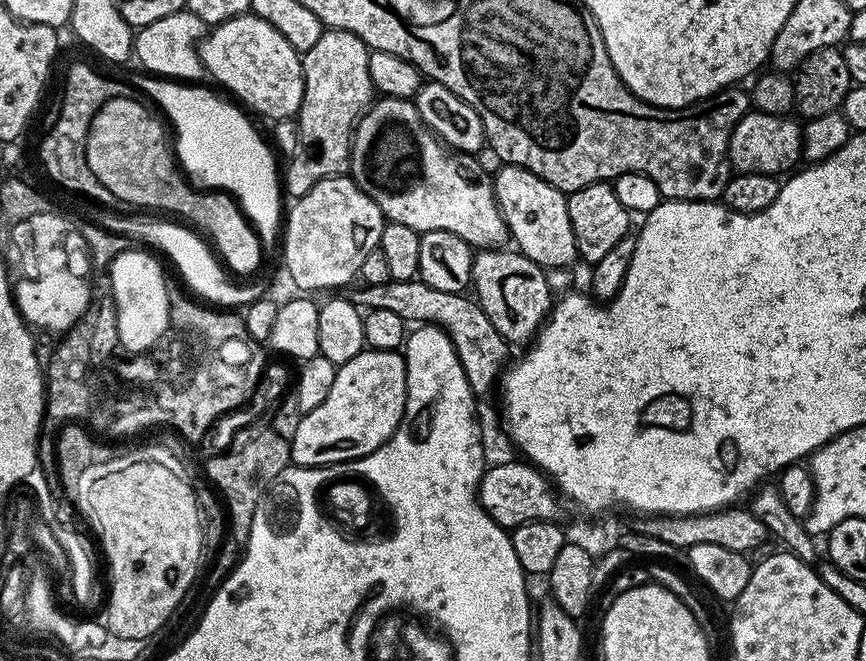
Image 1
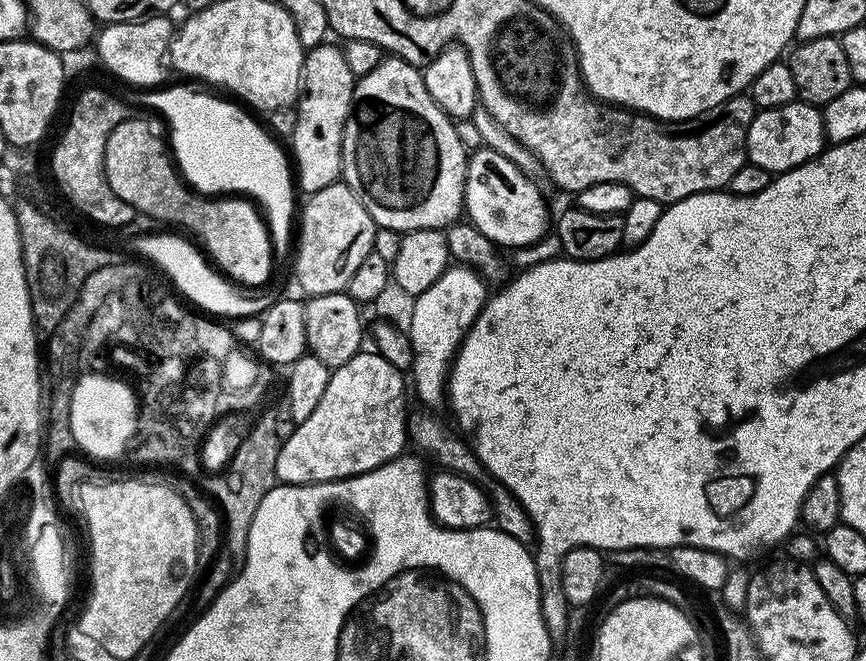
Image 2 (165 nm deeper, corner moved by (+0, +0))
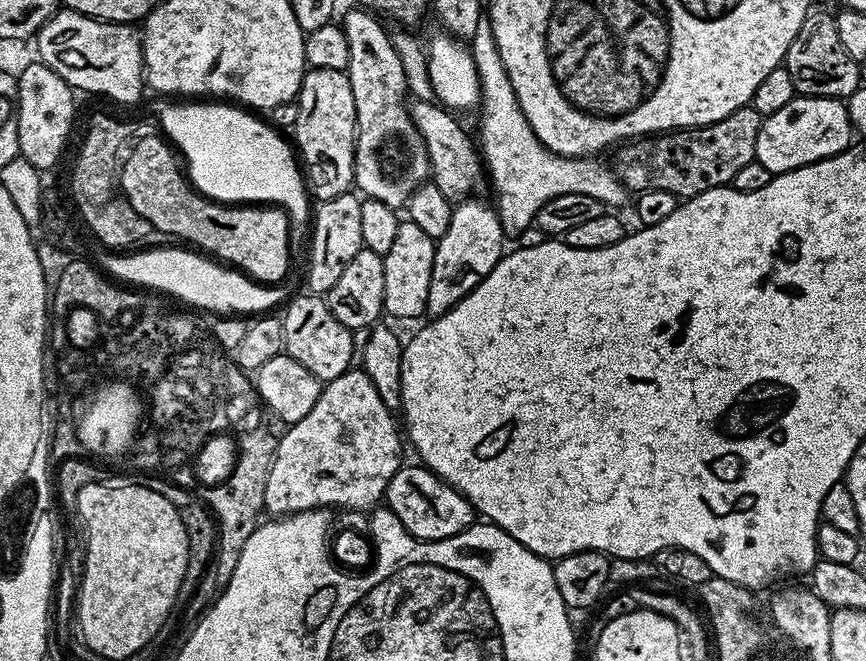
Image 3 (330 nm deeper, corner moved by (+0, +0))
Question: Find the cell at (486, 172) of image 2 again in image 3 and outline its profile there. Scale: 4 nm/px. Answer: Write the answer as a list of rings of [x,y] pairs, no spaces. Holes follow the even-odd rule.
[[[413,99],[410,104],[412,124],[420,131],[424,139],[424,148],[428,151],[428,161],[432,167],[431,183],[442,190],[449,198],[468,198],[473,195],[472,187],[484,178],[484,166],[477,145],[464,133],[464,128],[455,120],[449,109],[433,101]]]

